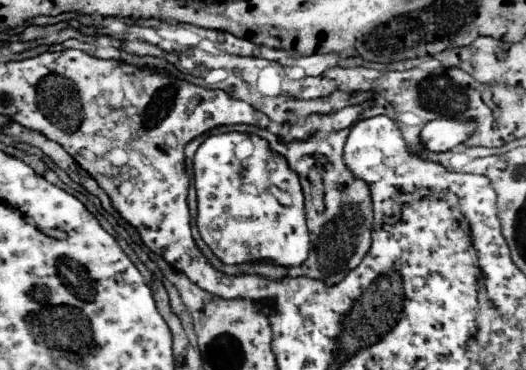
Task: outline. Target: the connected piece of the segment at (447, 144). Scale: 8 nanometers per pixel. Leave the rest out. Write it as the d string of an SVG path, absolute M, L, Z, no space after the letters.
M435 119L423 127L421 139L429 151L449 151L465 143L475 129L475 119Z

